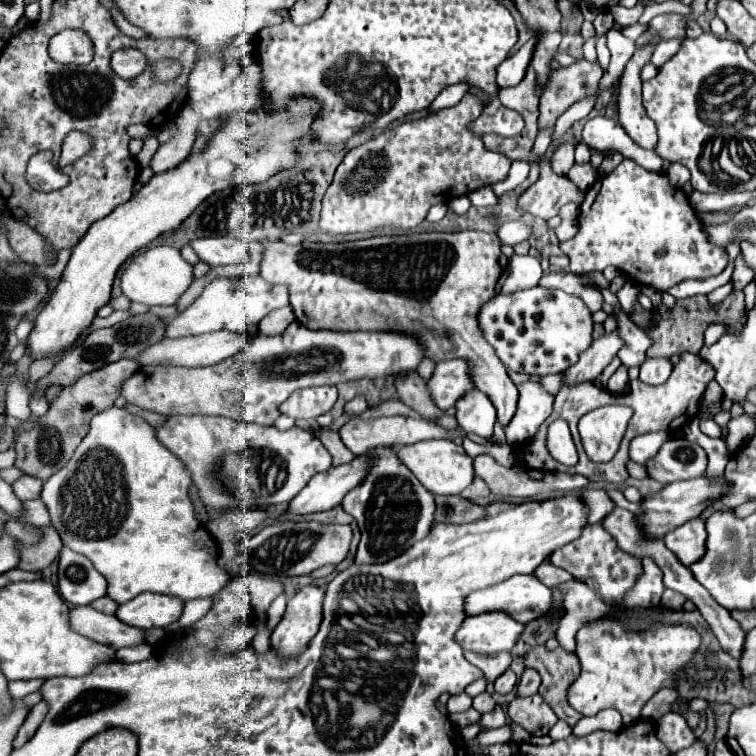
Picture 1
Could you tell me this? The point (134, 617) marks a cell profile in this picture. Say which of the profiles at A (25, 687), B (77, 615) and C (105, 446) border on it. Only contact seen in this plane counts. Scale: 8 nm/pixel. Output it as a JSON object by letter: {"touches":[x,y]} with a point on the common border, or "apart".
{"A":"apart","B":{"touches":[127,624]},"C":{"touches":[154,592]}}

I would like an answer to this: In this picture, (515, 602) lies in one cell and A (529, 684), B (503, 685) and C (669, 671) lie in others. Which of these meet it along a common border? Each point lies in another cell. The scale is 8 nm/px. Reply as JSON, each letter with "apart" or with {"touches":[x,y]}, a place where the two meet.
{"A":"apart","B":"apart","C":"apart"}

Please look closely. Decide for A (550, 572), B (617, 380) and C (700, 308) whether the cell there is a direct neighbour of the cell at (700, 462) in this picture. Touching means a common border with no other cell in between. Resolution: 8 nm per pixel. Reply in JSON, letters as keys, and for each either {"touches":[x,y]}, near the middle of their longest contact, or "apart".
{"A":"apart","B":"apart","C":"apart"}

